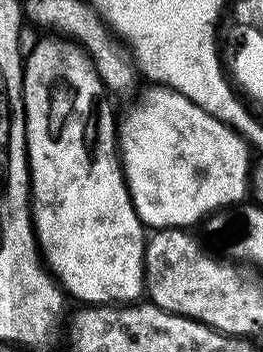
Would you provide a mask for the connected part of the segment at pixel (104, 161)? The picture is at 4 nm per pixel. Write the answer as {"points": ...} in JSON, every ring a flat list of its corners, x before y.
{"points":[[45,36,45,39,34,48,33,51,28,51,27,57,23,62,23,73,21,76,21,99,25,105,25,152,29,155,29,189,31,191,31,213,33,215,33,229,37,236,37,244,39,247,39,253,48,269,51,271,54,278,63,287,66,295,75,297,81,301,81,304,133,304,138,301,137,297,142,297,145,294,145,244,147,241,147,230,143,225,141,217,135,212,133,207,133,201,129,195,129,187,125,184,125,172,121,168,121,160,119,157,119,147,117,144,117,135,119,133,118,127,115,125,115,114,109,111,109,102,107,99,107,91,105,89,105,83,101,81,101,78,97,74,96,68,93,66,93,60,90,58,82,46,77,45,76,41,70,40,64,36]]}

